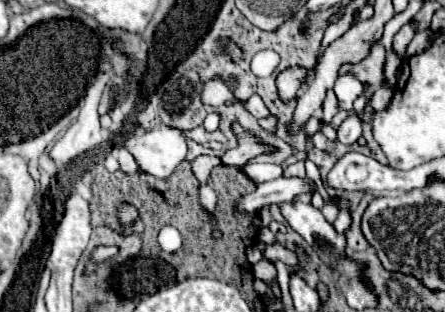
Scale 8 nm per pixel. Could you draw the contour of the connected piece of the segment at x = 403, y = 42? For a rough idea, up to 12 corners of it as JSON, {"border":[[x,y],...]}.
{"border":[[417,22],[403,24],[393,38],[393,48],[403,58]]}

